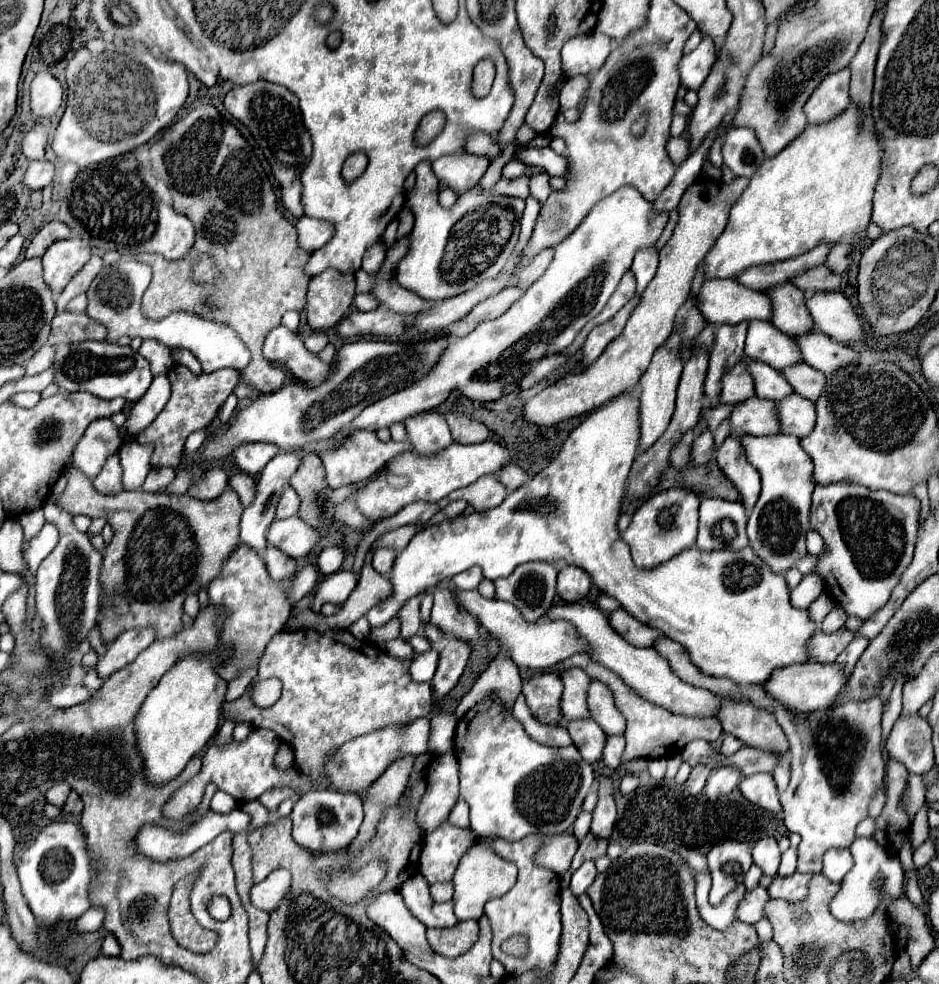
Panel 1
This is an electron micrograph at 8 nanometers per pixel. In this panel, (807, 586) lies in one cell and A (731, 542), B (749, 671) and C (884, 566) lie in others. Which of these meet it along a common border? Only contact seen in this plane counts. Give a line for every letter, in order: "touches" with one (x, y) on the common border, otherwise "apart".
A: apart
B: touches (794, 605)
C: touches (823, 580)

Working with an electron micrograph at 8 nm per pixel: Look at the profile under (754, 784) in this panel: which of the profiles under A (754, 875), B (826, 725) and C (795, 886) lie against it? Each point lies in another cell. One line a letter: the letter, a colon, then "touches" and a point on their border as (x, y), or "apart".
A: apart
B: touches (780, 802)
C: apart

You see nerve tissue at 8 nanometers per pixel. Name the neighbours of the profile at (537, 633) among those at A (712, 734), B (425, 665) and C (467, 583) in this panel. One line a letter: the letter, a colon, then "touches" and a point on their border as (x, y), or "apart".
A: touches (552, 665)
B: apart
C: touches (466, 590)

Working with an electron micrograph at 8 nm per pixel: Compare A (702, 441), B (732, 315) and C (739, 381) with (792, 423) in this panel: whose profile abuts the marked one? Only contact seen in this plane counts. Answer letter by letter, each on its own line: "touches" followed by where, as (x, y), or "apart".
A: apart
B: apart
C: apart

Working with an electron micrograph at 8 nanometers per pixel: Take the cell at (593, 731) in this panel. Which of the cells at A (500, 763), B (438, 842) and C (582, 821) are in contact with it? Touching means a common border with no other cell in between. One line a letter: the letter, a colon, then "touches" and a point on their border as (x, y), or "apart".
A: touches (581, 756)
B: apart
C: apart

